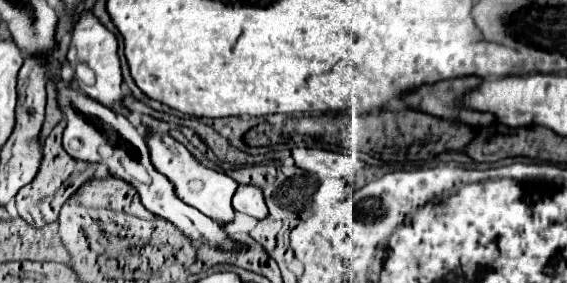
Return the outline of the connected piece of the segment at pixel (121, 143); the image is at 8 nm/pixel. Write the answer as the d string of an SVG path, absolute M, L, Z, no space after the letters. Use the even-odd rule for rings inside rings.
M55 55L49 57L49 73L53 73L57 77L59 105L65 113L65 119L67 119L67 127L65 127L65 133L63 133L63 147L71 157L81 159L81 161L89 161L89 163L107 165L111 175L131 183L139 191L141 203L151 213L155 213L159 217L165 217L167 221L175 223L193 241L209 243L209 245L215 245L215 247L221 247L221 249L235 249L235 251L241 249L235 241L227 239L227 233L223 229L219 229L219 225L215 225L213 219L209 219L207 215L203 215L195 207L185 205L175 195L175 189L173 189L171 181L165 175L161 175L159 171L155 171L155 167L151 165L143 135L123 115L113 113L111 109L103 107L97 101L91 101L81 91L73 89L69 85L69 81L61 79L59 77L59 61L57 61Z

